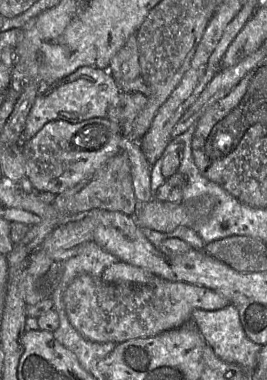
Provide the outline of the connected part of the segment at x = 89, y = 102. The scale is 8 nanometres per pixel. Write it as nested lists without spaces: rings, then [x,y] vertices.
[[[93,66],[80,67],[46,89],[41,89],[26,119],[21,141],[30,140],[50,121],[79,123],[93,118],[105,118],[121,93],[117,81],[108,70]]]

